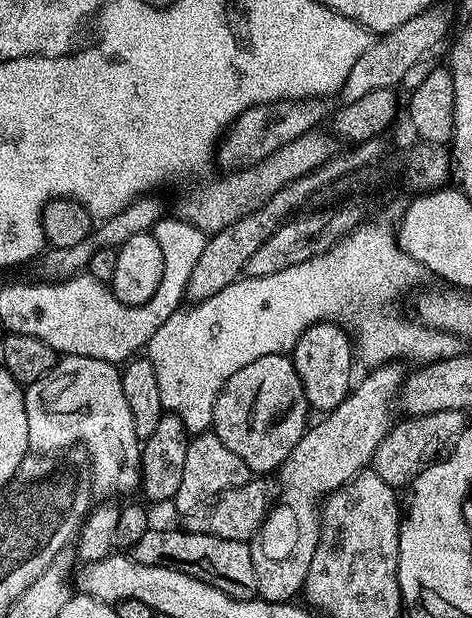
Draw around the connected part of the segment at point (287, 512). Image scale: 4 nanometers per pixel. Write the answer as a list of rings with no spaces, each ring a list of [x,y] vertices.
[[[388,362],[385,366],[373,367],[370,375],[363,380],[362,383],[355,385],[351,389],[350,394],[344,399],[335,410],[329,411],[318,423],[311,425],[307,429],[306,433],[302,435],[302,439],[296,444],[296,448],[292,448],[292,452],[288,452],[288,456],[282,461],[282,465],[278,467],[276,471],[276,478],[282,481],[282,491],[277,491],[276,501],[271,505],[266,518],[262,521],[262,527],[258,529],[258,533],[250,539],[248,545],[252,552],[252,568],[256,568],[256,588],[258,589],[257,597],[263,598],[266,602],[288,602],[298,597],[303,593],[306,577],[308,576],[308,568],[312,568],[312,556],[316,556],[316,544],[318,543],[318,537],[320,536],[320,507],[324,499],[333,494],[335,490],[338,490],[343,486],[345,482],[351,482],[357,474],[363,473],[373,463],[374,453],[376,448],[380,448],[380,442],[388,436],[392,425],[392,417],[390,418],[390,405],[395,405],[396,399],[399,397],[402,389],[402,383],[406,381],[408,374],[407,371],[401,370],[401,365],[398,362]]]

